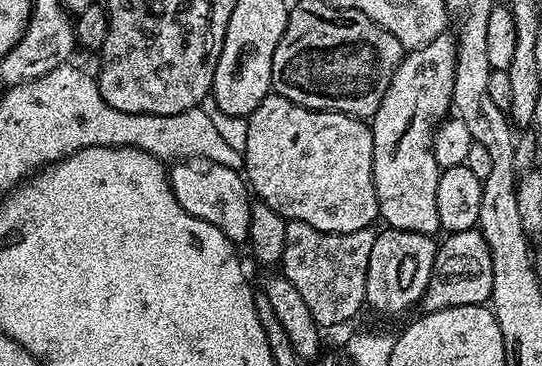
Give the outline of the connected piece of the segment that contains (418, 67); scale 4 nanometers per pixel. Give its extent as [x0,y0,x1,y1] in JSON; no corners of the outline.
[371,34,457,236]

